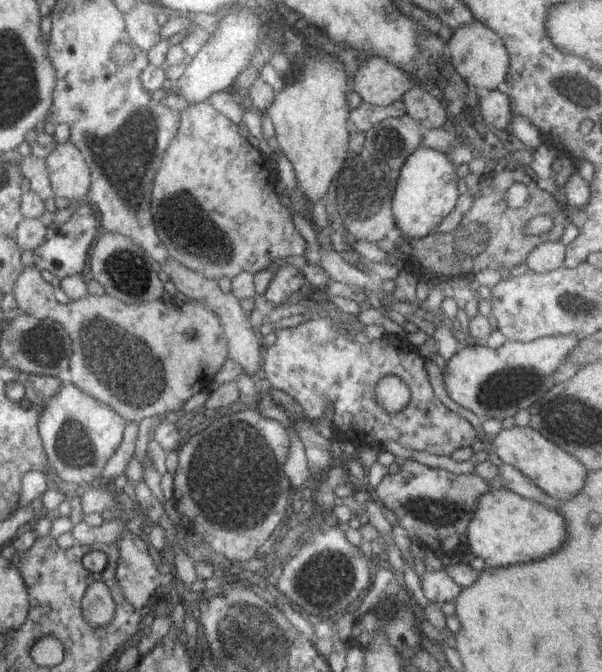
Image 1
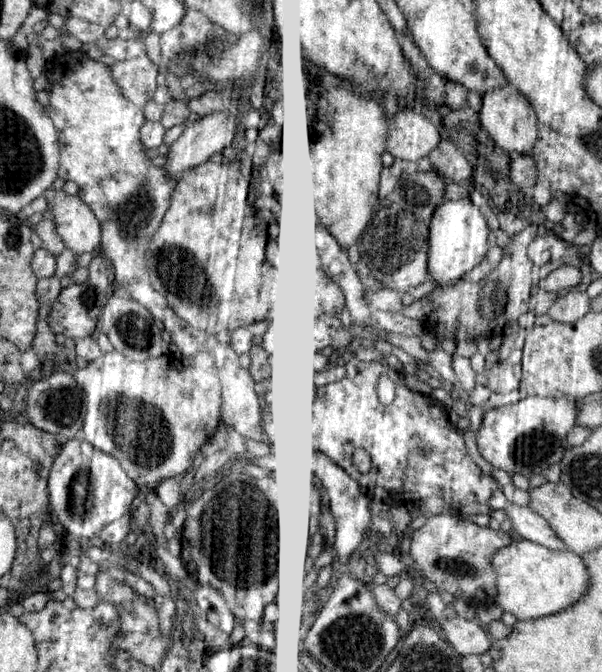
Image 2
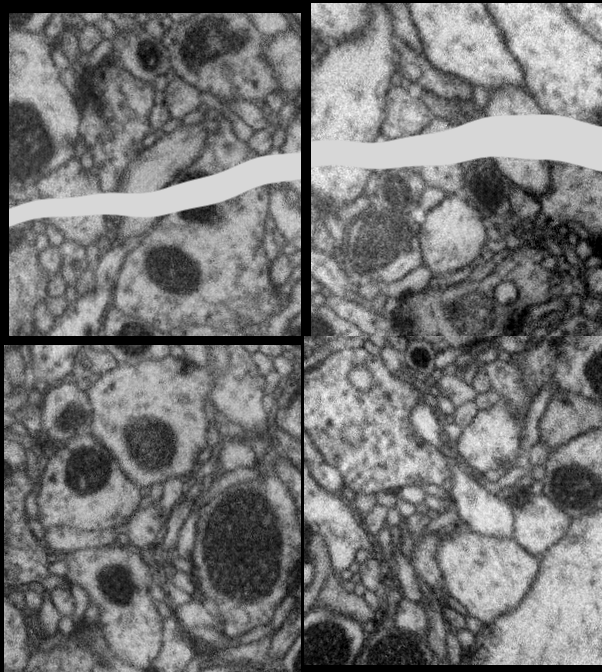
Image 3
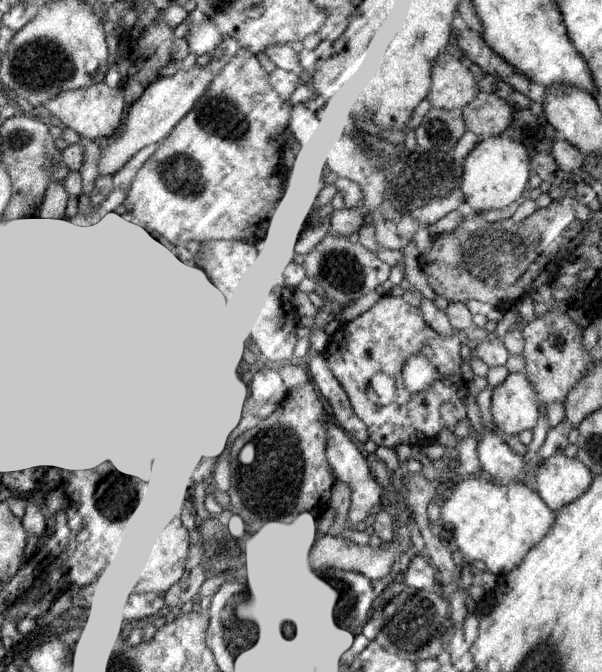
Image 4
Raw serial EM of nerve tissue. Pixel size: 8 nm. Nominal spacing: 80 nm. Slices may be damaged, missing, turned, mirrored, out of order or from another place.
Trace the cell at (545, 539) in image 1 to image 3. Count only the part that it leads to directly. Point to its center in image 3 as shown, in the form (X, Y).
(487, 576)

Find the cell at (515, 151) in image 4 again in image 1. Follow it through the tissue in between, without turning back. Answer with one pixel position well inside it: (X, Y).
(427, 192)

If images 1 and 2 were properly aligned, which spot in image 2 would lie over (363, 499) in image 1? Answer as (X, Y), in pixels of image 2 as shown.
(396, 556)

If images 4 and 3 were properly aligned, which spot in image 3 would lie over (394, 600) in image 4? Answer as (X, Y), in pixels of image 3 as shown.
(383, 646)

